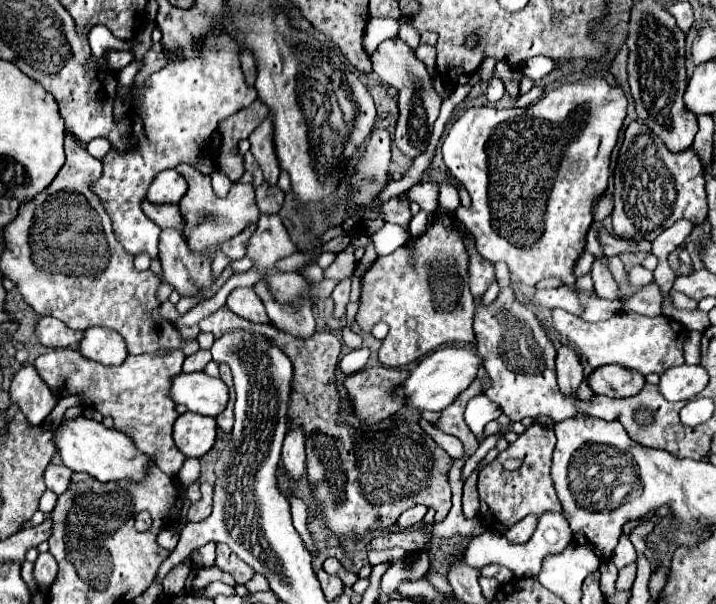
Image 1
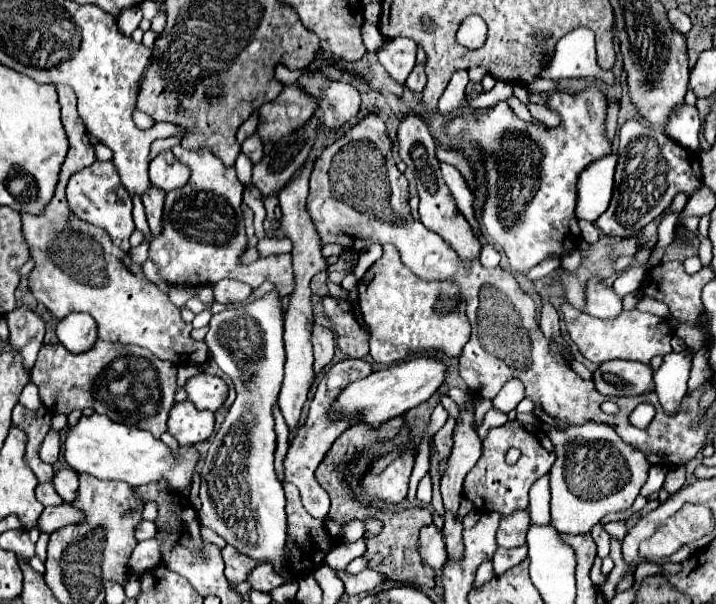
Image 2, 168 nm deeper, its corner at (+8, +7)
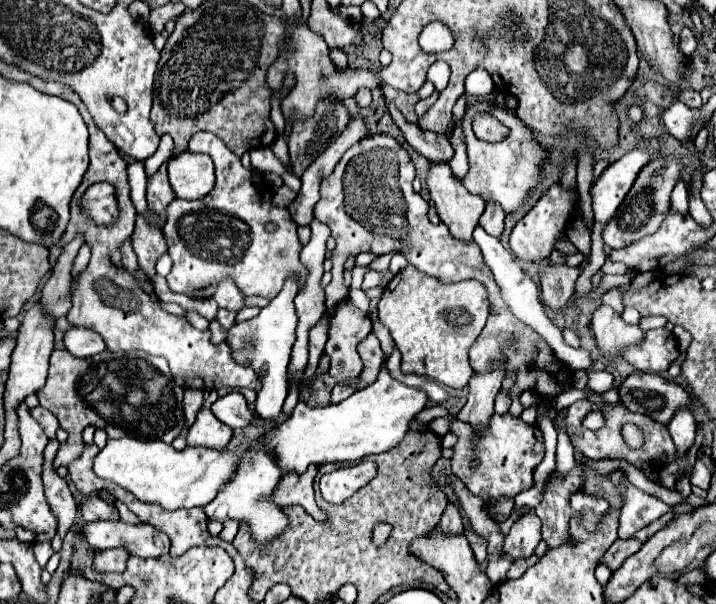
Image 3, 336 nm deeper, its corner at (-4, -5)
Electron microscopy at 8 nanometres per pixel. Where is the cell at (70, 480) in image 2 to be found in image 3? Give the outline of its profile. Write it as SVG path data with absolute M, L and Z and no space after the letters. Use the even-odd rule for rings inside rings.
M90 496L82 504L82 518L86 522L98 522L98 520L118 520L118 508L114 504L104 502L98 496Z

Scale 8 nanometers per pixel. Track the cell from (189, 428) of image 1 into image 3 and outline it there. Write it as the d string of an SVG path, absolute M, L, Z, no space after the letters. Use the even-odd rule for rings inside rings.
M202 408L196 416L194 426L188 432L188 446L206 446L224 450L232 438L232 428L222 424L210 408Z

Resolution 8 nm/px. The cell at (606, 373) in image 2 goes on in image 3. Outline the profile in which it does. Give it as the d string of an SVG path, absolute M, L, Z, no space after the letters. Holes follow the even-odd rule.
M636 372L620 384L620 400L630 412L646 414L668 424L680 408L690 408L690 394L676 382L658 374Z

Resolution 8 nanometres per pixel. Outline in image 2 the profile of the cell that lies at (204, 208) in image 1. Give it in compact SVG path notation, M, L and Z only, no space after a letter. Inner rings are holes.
M182 146L172 148L176 160L190 168L190 180L184 188L166 194L164 232L150 244L150 260L160 266L160 276L170 284L214 284L222 278L232 278L250 284L254 290L262 282L272 282L280 298L294 292L292 254L260 258L250 266L240 266L238 258L246 248L244 220L240 212L244 186L236 178L234 168L226 168L210 152L192 152ZM188 278L188 280L186 280Z

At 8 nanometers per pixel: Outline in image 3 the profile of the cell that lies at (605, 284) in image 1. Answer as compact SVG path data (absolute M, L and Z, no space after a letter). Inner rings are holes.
M600 306L594 312L592 330L604 356L616 356L626 346L640 344L644 340L644 332L638 326L624 324L624 320L610 306Z

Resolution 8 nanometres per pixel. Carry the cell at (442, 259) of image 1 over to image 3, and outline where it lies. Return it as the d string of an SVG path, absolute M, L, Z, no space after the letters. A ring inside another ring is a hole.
M406 266L386 286L378 312L402 352L402 372L428 376L448 388L464 388L468 384L474 374L468 362L468 348L482 332L488 318L488 296L480 282L464 280L442 284Z

